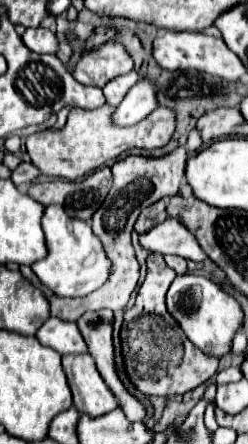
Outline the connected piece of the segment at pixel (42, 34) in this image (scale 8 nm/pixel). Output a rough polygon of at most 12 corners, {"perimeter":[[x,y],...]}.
{"perimeter":[[28,28],[22,40],[36,54],[58,54],[58,38]]}

